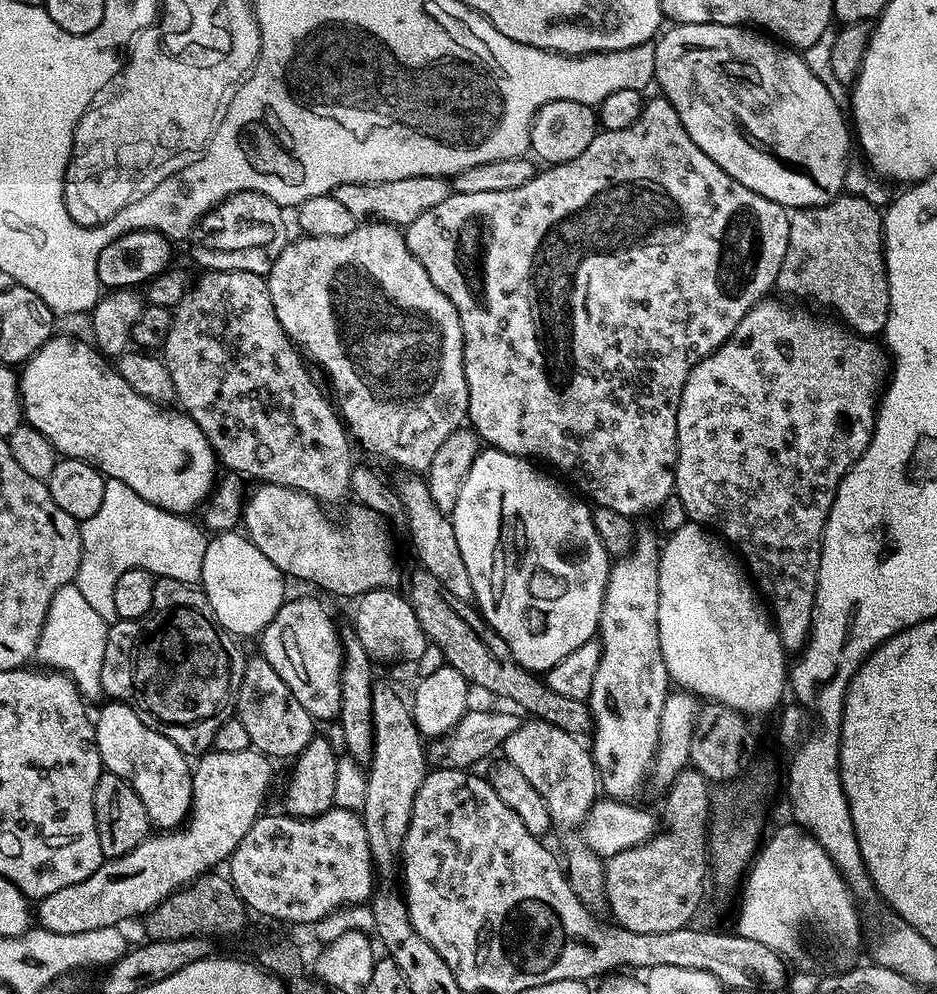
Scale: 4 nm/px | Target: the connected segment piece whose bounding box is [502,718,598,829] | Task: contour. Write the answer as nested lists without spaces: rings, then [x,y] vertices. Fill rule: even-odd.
[[[532,718],[527,722],[532,728],[524,722],[514,734],[510,734],[502,747],[503,755],[514,766],[518,766],[518,770],[522,770],[525,778],[538,790],[557,829],[579,829],[598,799],[598,773],[591,751],[585,741],[583,744],[583,739],[571,736],[566,730],[545,720]],[[520,729],[532,732],[532,736],[528,736],[528,740],[520,740]]]

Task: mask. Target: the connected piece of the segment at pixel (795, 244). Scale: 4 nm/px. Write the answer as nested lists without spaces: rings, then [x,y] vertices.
[[[841,194],[817,208],[795,209],[788,221],[792,248],[816,248],[816,276],[836,280],[836,301],[844,310],[843,323],[862,336],[879,337],[890,306],[881,209],[861,196]]]

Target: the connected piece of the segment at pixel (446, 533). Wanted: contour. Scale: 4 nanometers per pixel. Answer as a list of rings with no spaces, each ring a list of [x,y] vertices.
[[[408,474],[398,491],[402,500],[402,506],[408,515],[408,532],[412,534],[412,544],[420,555],[419,567],[425,568],[454,598],[462,598],[466,601],[473,599],[472,587],[470,586],[470,574],[466,571],[466,562],[462,562],[462,550],[458,550],[458,538],[454,538],[454,526],[451,515],[438,510],[434,498],[430,498],[427,479],[416,474]]]

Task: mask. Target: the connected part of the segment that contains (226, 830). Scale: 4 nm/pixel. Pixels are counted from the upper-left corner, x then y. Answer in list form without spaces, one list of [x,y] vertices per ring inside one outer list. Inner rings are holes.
[[[255,748],[237,750],[231,754],[209,750],[195,761],[192,774],[192,811],[177,829],[153,833],[126,855],[105,859],[94,874],[80,883],[56,890],[41,901],[36,908],[39,927],[56,934],[80,934],[87,930],[113,928],[134,916],[144,916],[180,888],[194,884],[199,876],[219,869],[232,852],[246,838],[250,826],[262,815],[264,795],[272,784],[273,761]]]

